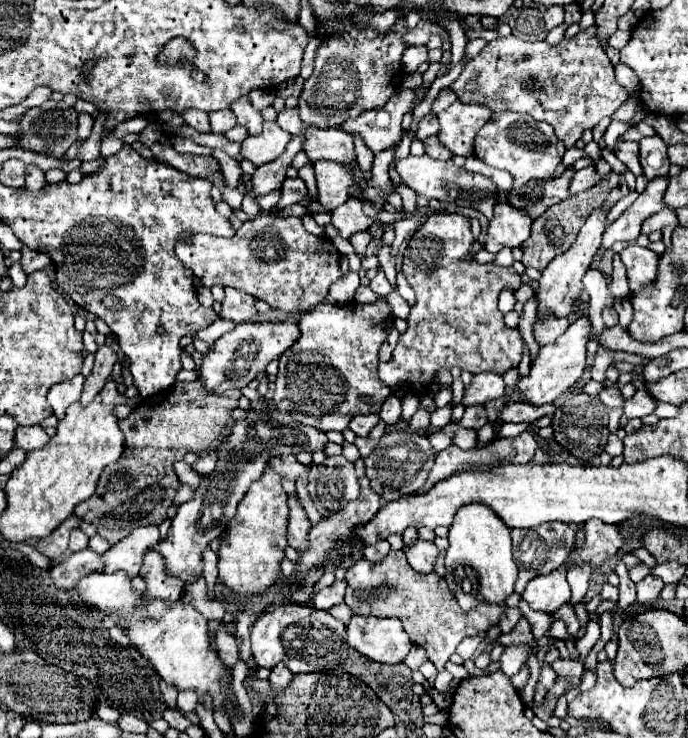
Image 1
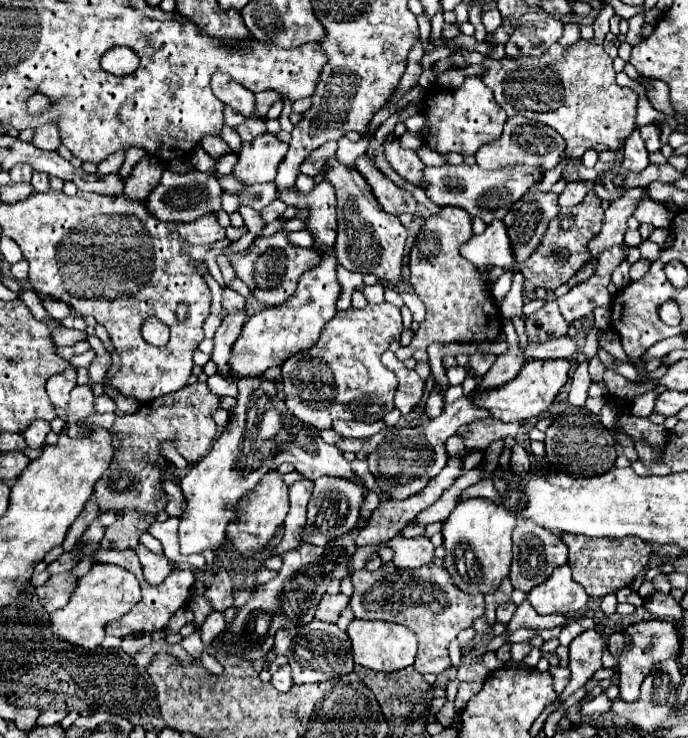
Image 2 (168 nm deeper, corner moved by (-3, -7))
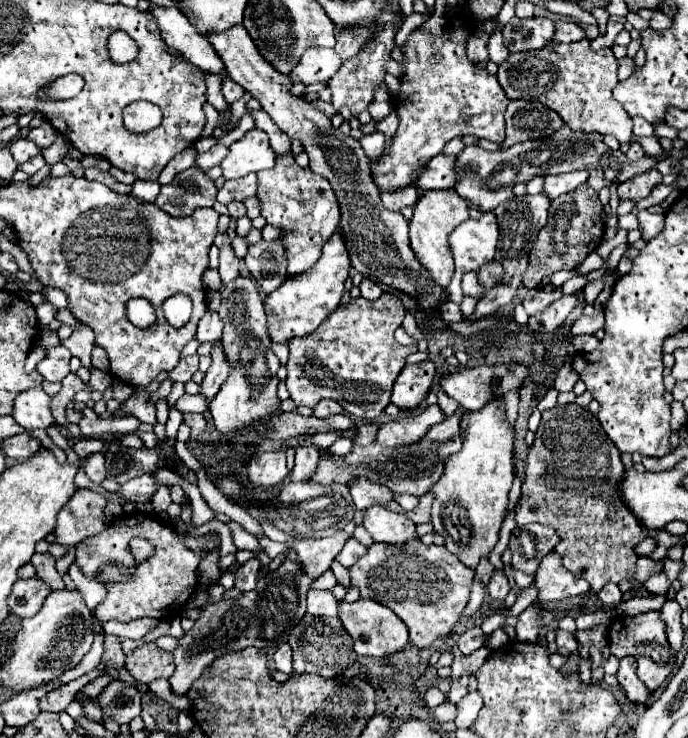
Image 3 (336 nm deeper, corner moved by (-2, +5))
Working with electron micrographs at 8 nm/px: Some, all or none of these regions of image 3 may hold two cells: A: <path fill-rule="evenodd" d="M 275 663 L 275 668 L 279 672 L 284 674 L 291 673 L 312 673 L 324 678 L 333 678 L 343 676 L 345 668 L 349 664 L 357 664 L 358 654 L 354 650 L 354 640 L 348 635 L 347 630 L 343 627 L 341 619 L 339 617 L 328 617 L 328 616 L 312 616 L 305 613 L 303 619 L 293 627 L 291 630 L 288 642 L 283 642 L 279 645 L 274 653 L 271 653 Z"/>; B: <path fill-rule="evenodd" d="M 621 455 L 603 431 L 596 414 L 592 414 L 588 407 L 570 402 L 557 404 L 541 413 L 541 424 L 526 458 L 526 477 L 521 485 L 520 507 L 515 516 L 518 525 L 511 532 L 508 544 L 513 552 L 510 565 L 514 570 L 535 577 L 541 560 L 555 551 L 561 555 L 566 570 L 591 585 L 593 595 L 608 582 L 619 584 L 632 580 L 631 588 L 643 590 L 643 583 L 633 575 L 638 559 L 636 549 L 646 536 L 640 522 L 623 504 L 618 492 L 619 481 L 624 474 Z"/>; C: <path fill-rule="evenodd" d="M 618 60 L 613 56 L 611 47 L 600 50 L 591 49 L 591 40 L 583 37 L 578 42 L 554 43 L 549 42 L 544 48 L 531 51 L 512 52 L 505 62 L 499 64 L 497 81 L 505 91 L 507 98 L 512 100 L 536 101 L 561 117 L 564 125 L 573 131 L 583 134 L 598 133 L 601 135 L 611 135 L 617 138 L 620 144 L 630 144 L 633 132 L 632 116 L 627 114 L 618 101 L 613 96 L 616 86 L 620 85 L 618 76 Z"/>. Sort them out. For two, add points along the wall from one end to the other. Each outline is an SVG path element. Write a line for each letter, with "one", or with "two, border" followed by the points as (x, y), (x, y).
A: two, border (288, 642), (291, 649), (292, 669), (294, 672)
B: two, border (517, 525), (524, 526), (529, 522), (537, 522), (550, 526), (560, 538), (555, 550)
C: one

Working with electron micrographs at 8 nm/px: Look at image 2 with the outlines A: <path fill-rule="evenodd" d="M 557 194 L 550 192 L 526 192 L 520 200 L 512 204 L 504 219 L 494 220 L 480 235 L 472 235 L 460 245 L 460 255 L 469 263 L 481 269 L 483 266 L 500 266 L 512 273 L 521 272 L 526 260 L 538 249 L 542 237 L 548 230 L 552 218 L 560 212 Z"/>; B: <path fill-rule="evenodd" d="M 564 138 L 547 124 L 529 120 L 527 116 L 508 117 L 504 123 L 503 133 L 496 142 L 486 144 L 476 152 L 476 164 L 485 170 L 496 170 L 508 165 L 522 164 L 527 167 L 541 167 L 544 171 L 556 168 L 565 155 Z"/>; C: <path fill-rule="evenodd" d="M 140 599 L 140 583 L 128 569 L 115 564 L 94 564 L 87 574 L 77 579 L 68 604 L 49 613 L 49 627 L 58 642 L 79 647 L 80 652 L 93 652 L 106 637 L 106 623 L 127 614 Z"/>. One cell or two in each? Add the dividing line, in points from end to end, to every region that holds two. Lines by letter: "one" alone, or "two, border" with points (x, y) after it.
A: two, border (502, 220), (514, 260), (508, 269)
B: one
C: one

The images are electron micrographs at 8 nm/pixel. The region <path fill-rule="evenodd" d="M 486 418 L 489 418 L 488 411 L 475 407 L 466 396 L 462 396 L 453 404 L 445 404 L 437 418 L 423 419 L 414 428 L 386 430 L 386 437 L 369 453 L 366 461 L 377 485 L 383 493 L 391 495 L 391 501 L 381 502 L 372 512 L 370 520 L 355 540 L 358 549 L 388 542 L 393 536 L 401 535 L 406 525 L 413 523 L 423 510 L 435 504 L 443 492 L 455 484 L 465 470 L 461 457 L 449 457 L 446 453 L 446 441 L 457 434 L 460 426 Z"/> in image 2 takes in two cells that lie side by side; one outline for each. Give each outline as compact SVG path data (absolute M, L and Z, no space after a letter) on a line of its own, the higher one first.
M462 396L453 404L445 404L437 418L423 419L414 428L386 430L386 437L374 451L369 453L366 460L370 473L374 475L377 485L383 493L391 495L391 499L398 501L415 496L445 468L449 459L446 453L448 438L457 434L460 426L486 418L489 418L488 411L475 407L466 396Z
M449 457L445 468L443 468L433 480L428 482L427 486L419 494L415 496L410 496L406 500L393 500L381 502L378 508L372 512L370 520L367 521L365 527L359 531L359 534L355 540L357 548L362 548L368 546L369 544L381 544L381 542L388 542L392 540L393 536L401 535L401 530L405 528L406 525L413 523L419 514L422 513L426 508L431 507L435 504L439 498L442 497L443 492L449 490L452 484L455 484L455 480L463 475L465 470L463 469L463 463L461 457Z

